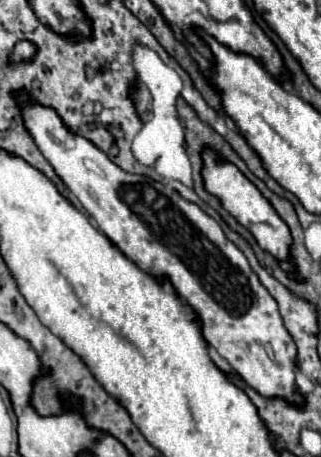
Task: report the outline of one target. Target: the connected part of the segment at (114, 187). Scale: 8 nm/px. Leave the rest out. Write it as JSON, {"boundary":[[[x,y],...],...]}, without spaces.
{"boundary":[[[20,93],[20,101],[22,101],[24,125],[34,137],[38,149],[50,161],[58,177],[78,199],[78,203],[86,209],[86,213],[94,217],[94,221],[104,231],[104,235],[142,271],[156,277],[160,283],[162,281],[172,283],[178,297],[196,313],[196,319],[202,325],[204,339],[220,353],[220,357],[224,357],[232,365],[232,369],[252,389],[256,389],[264,397],[284,397],[292,403],[302,403],[294,379],[296,345],[290,333],[286,331],[286,327],[282,325],[278,305],[270,297],[270,293],[262,287],[256,273],[250,269],[244,253],[232,241],[226,239],[222,227],[212,217],[208,217],[198,205],[182,199],[180,193],[174,191],[170,185],[158,183],[144,175],[132,175],[122,171],[94,143],[66,131],[62,119],[56,115],[54,109],[40,107],[28,101],[26,93]]]}

